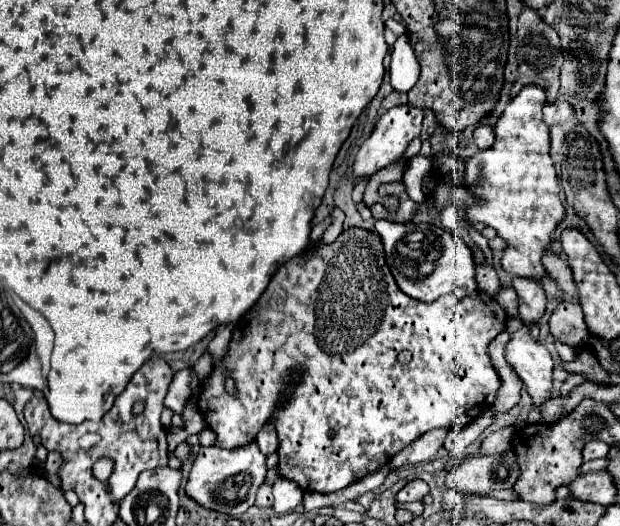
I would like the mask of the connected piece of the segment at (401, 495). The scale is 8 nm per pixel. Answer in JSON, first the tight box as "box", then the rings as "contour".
{"box":[396,479,430,503],"contour":[[[414,479],[410,481],[406,487],[402,487],[398,493],[396,493],[396,501],[398,503],[406,503],[406,501],[422,501],[422,497],[430,491],[428,483],[422,481],[422,479]]]}

